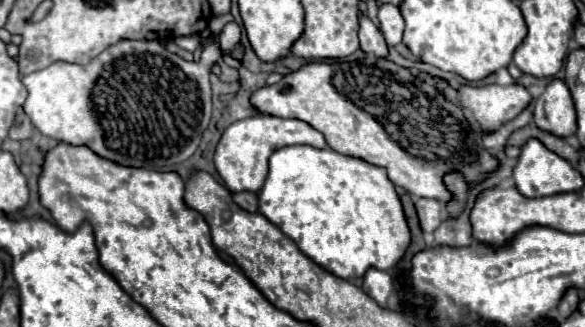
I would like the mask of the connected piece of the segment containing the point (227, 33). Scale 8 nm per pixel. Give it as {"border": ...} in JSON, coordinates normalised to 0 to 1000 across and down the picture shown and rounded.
{"border":[[[388,70],[378,101],[374,101],[374,138],[381,150],[381,162],[391,162],[405,131],[409,131],[409,76],[405,70]]]}

